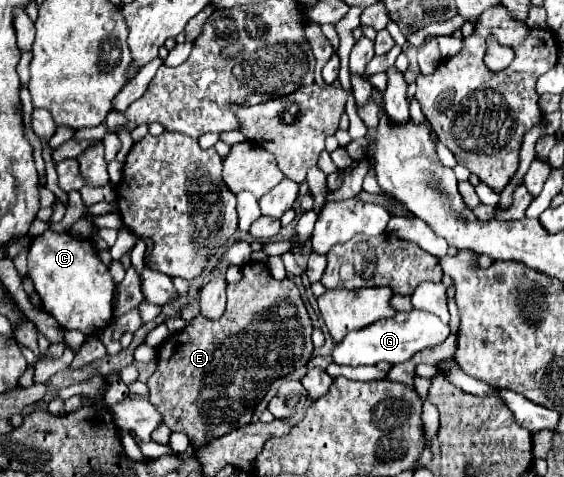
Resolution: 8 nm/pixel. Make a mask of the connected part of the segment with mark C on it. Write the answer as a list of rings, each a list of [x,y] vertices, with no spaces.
[[[45,230],[41,236],[35,236],[29,246],[27,254],[27,274],[35,284],[35,290],[41,296],[41,306],[45,312],[49,312],[61,328],[65,330],[81,330],[83,334],[91,336],[97,334],[101,328],[105,328],[111,318],[113,318],[113,296],[115,296],[115,286],[111,280],[111,274],[107,266],[99,260],[97,248],[91,240],[79,240],[73,238],[69,232],[53,232]]]

